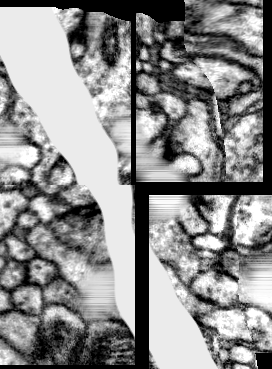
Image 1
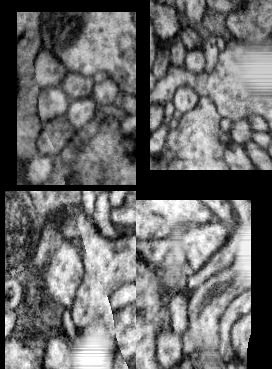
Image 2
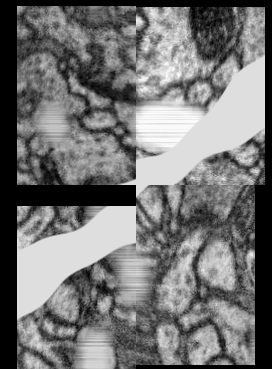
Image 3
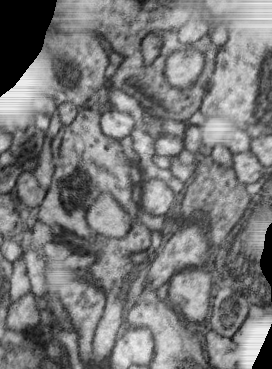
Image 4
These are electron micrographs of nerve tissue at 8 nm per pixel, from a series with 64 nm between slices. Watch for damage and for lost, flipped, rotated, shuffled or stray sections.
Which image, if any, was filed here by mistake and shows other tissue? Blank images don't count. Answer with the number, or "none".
none

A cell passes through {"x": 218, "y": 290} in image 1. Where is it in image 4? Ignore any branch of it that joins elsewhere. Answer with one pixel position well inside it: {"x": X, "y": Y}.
{"x": 188, "y": 291}

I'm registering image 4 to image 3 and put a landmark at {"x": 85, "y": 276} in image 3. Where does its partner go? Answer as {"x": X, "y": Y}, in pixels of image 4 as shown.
{"x": 37, "y": 202}

